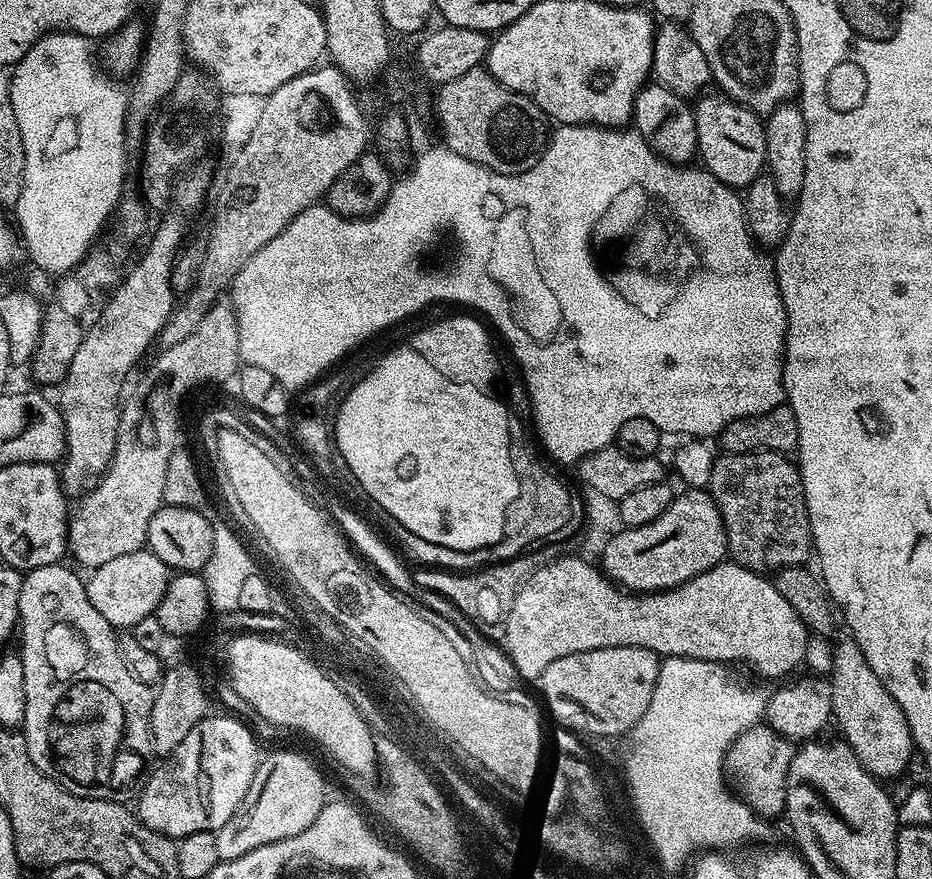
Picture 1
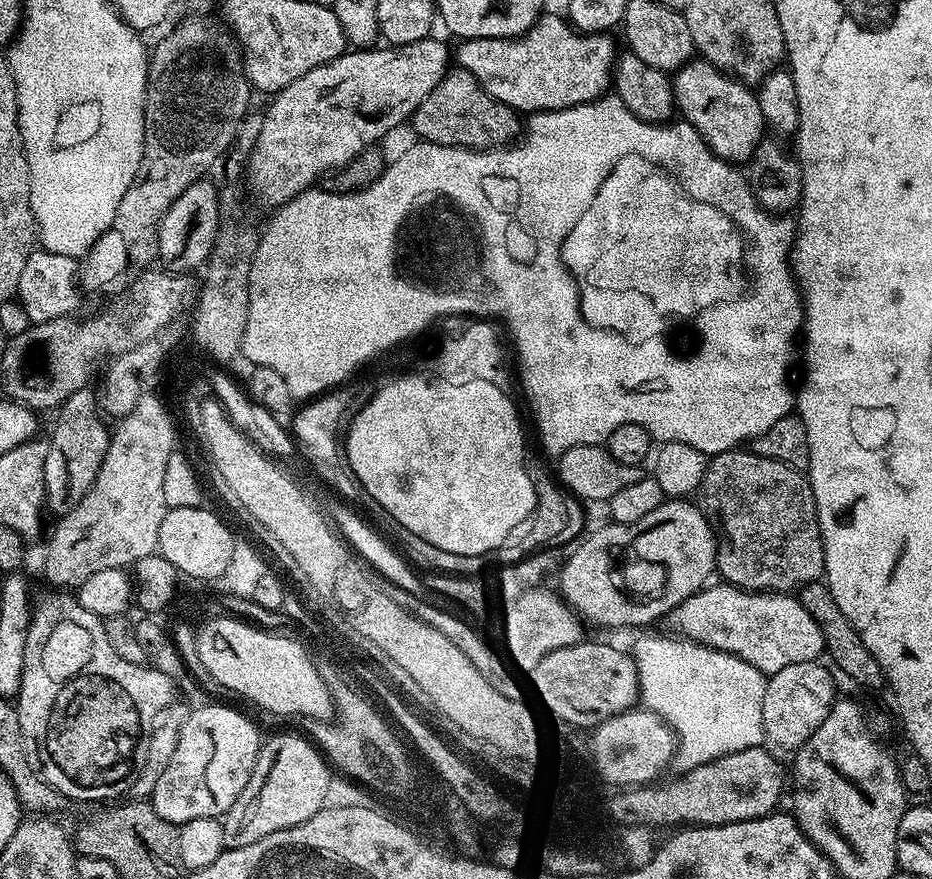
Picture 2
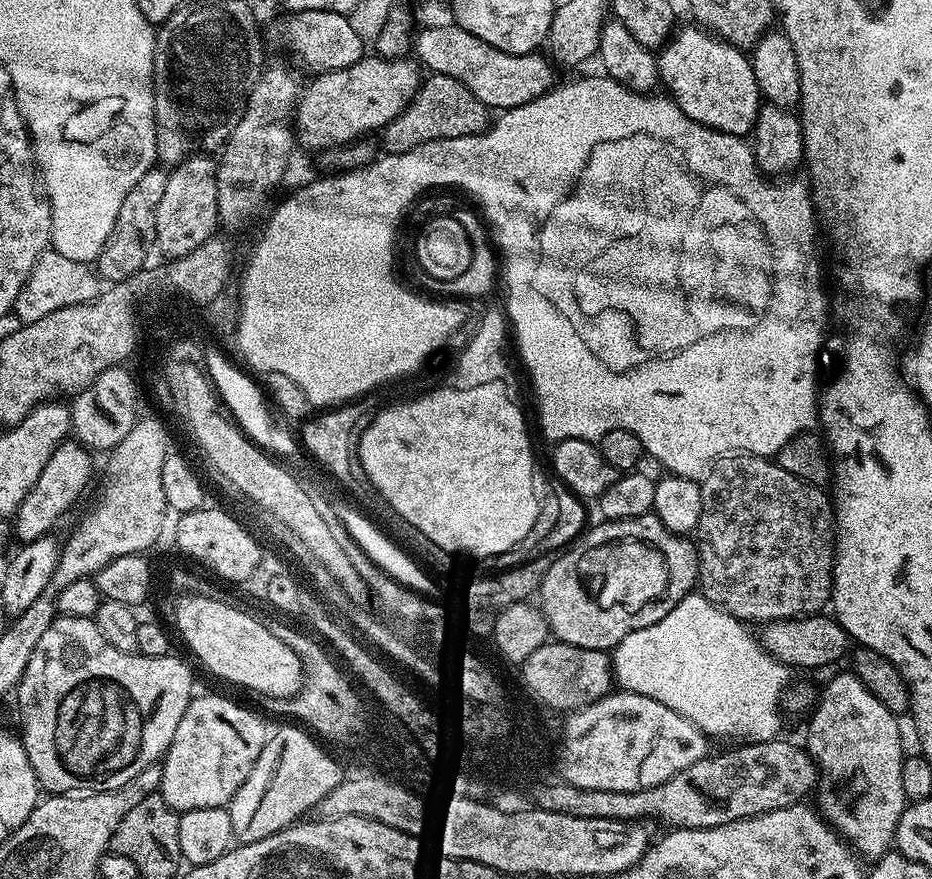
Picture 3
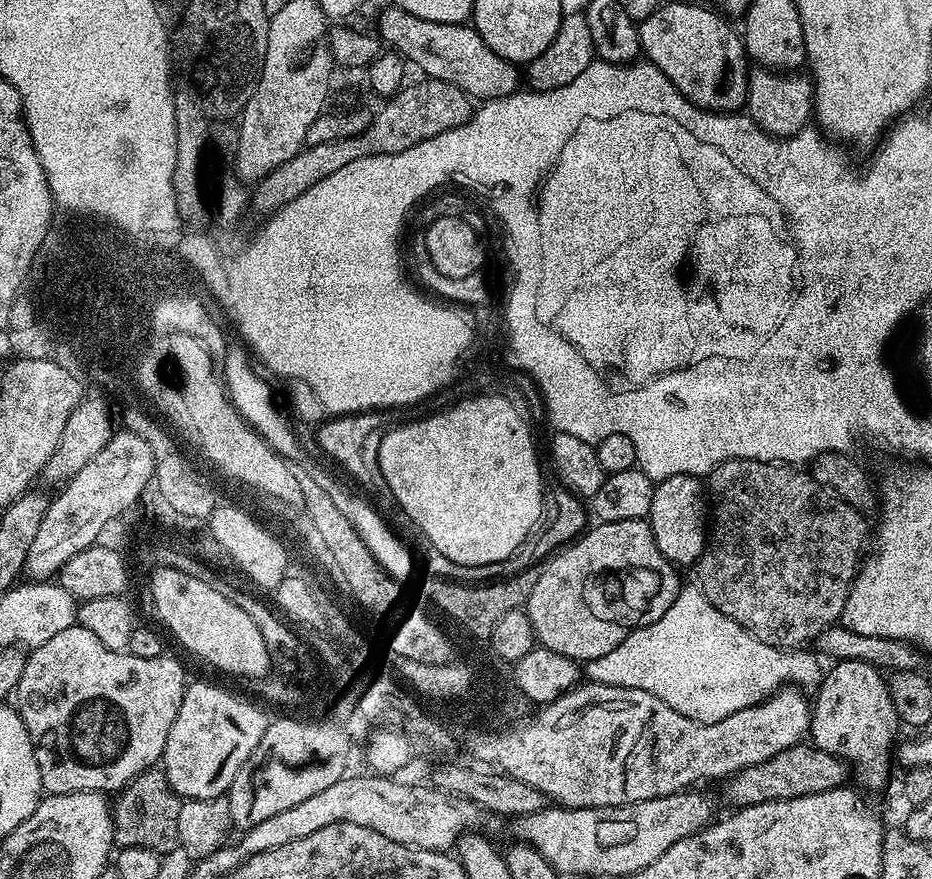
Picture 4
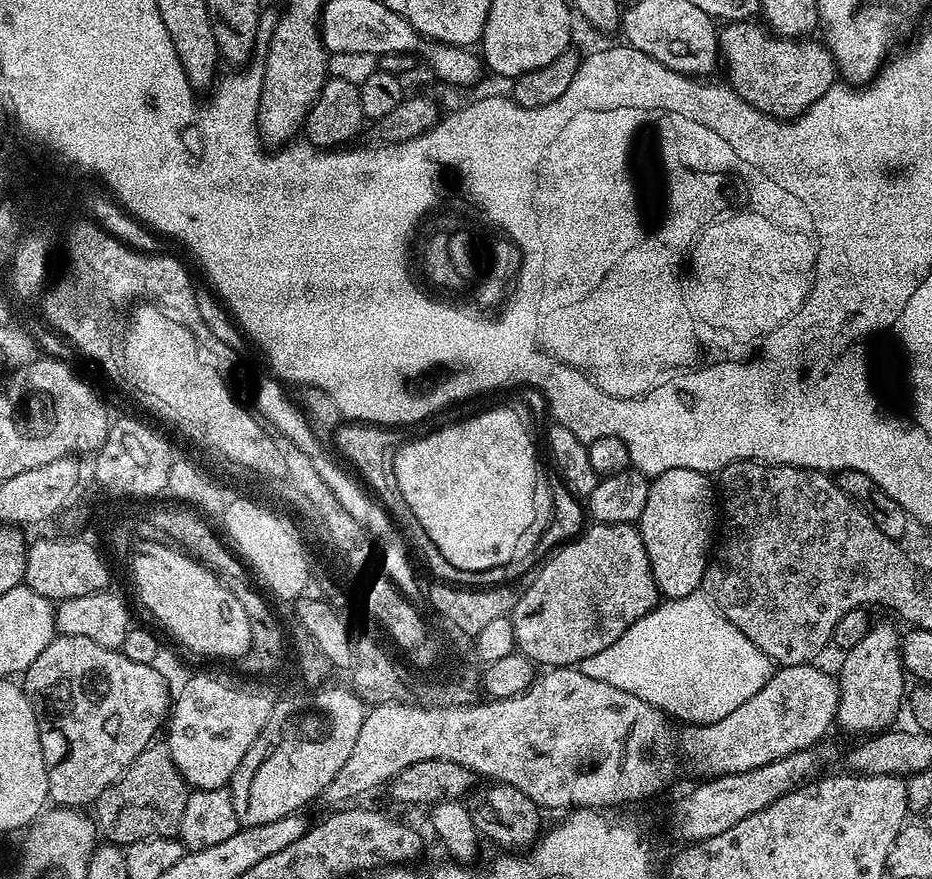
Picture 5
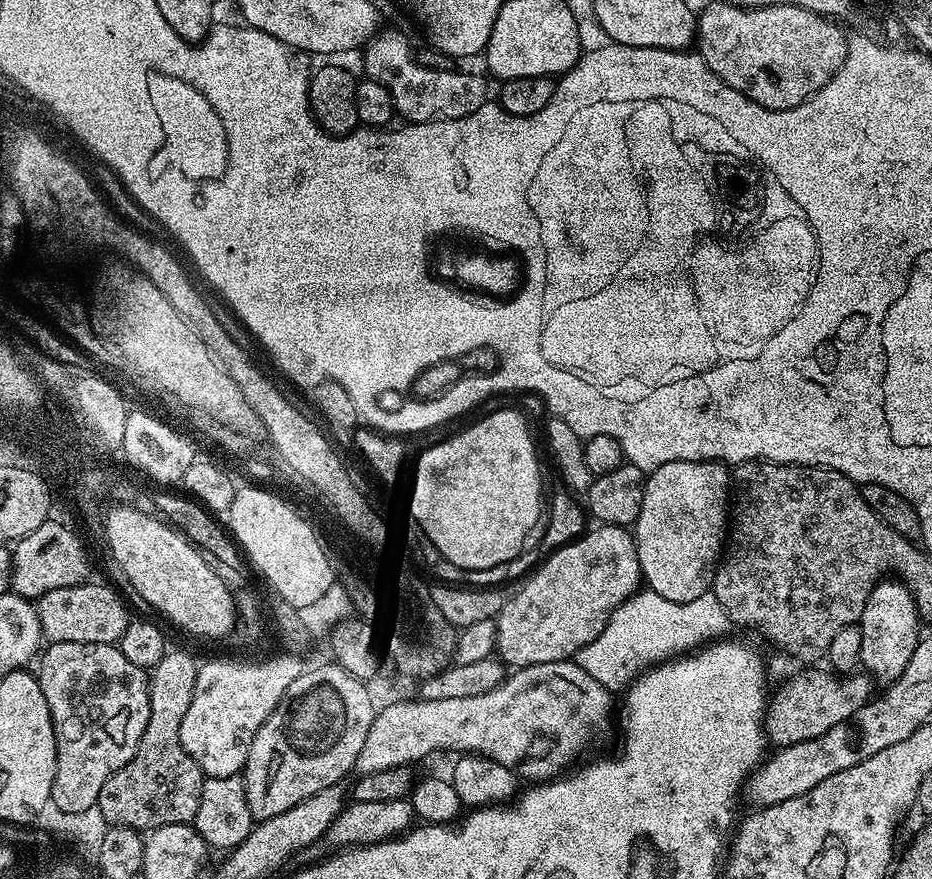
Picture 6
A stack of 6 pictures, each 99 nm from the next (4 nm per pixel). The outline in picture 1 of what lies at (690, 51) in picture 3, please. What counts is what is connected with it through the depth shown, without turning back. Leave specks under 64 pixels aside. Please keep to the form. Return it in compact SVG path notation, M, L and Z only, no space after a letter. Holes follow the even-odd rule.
M704 94L695 101L698 156L703 167L718 182L733 190L746 190L766 168L766 134L764 120L746 106L723 94Z

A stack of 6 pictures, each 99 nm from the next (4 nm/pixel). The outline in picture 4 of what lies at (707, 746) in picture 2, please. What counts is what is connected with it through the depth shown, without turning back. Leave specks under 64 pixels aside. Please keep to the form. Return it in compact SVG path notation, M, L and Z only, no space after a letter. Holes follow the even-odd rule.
M684 586L678 598L674 598L670 610L666 610L658 622L634 630L617 648L610 650L610 654L587 661L586 676L593 684L646 690L646 694L662 698L662 702L678 710L678 714L709 724L722 722L722 718L730 718L730 714L762 702L767 696L773 696L781 686L795 686L801 690L819 688L825 669L820 668L821 657L816 656L811 656L808 650L781 650L754 638L738 626L738 622L719 612L699 586Z

